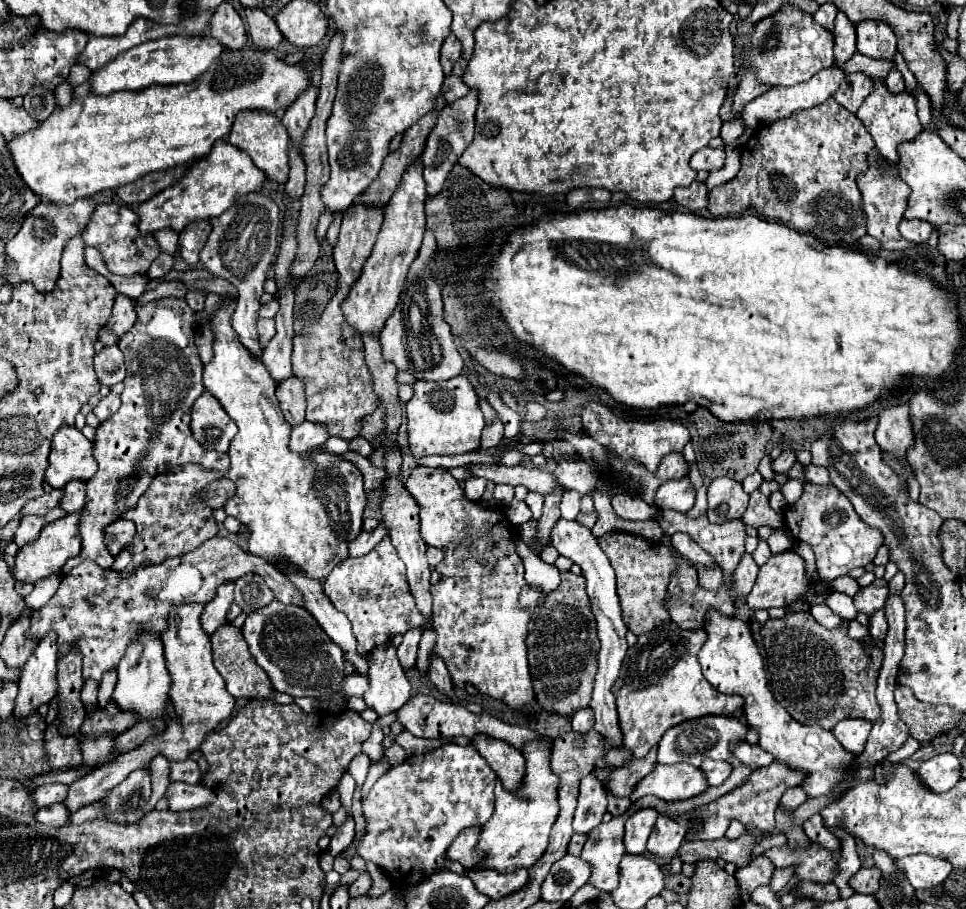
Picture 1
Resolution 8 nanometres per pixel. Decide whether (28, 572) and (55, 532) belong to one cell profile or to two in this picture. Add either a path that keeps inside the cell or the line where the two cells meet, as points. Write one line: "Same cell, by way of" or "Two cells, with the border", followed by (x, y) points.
Same cell, by way of (43, 556)

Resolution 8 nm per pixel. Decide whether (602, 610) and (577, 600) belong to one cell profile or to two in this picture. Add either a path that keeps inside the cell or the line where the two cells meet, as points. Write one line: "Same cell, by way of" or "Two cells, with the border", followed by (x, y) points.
Two cells, with the border (582, 575), (586, 580), (587, 596), (589, 597), (591, 610), (597, 623), (597, 634), (600, 640), (600, 650), (597, 654), (598, 670), (593, 689)

